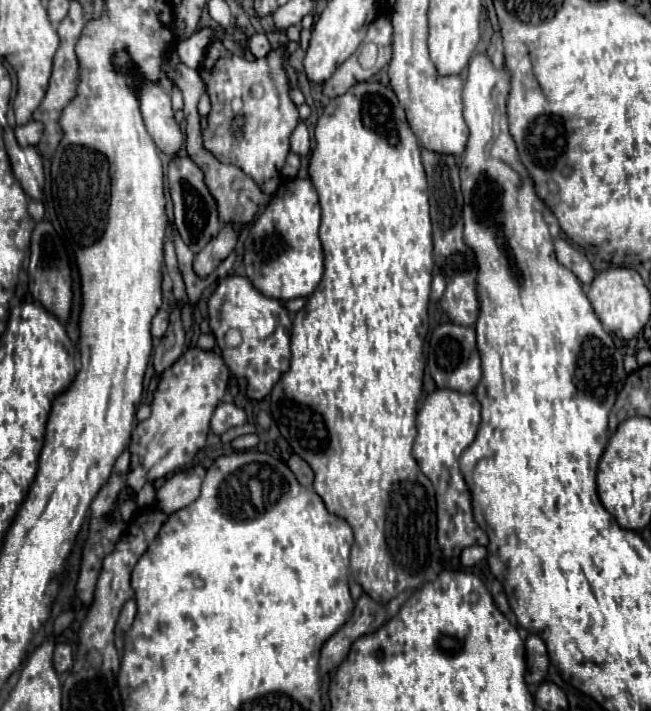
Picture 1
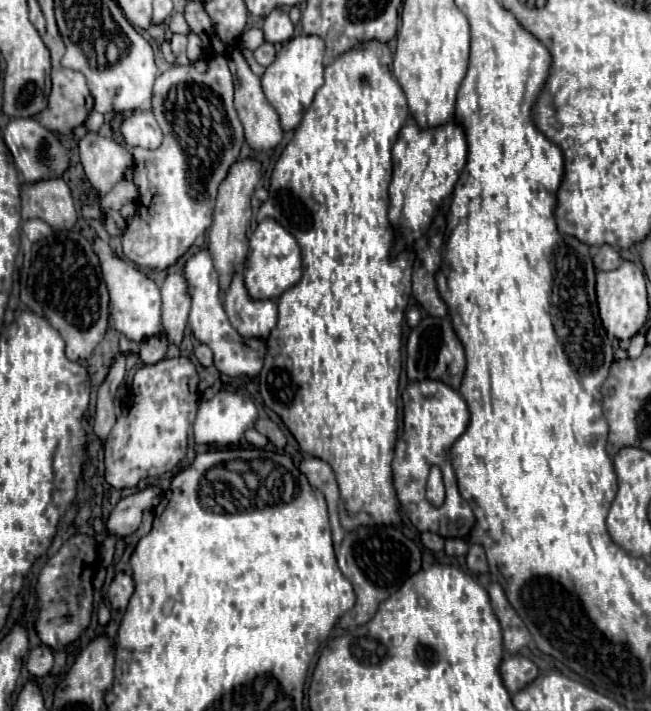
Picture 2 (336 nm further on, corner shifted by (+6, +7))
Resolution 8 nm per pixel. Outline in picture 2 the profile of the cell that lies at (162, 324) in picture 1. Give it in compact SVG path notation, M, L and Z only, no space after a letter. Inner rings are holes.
M102 239L94 241L94 249L96 249L96 255L100 257L102 275L110 291L110 323L132 341L144 341L152 335L158 335L162 331L158 285L150 277L146 277L136 265L114 257L108 243L104 243Z

